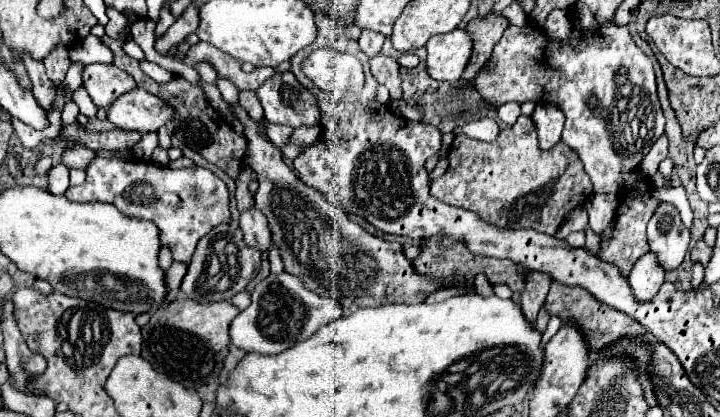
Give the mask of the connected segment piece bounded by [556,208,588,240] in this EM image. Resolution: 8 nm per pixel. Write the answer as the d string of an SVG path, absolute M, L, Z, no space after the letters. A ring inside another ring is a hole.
M574 208L566 218L564 218L564 224L558 228L556 236L558 238L566 238L570 232L576 232L576 230L582 230L588 226L588 212L584 208Z

